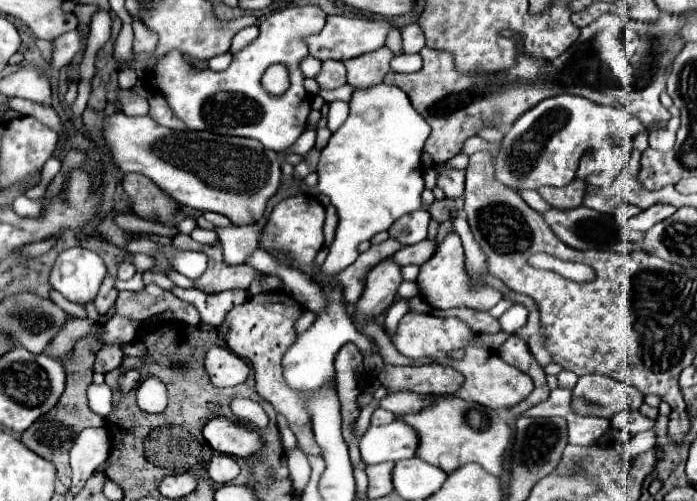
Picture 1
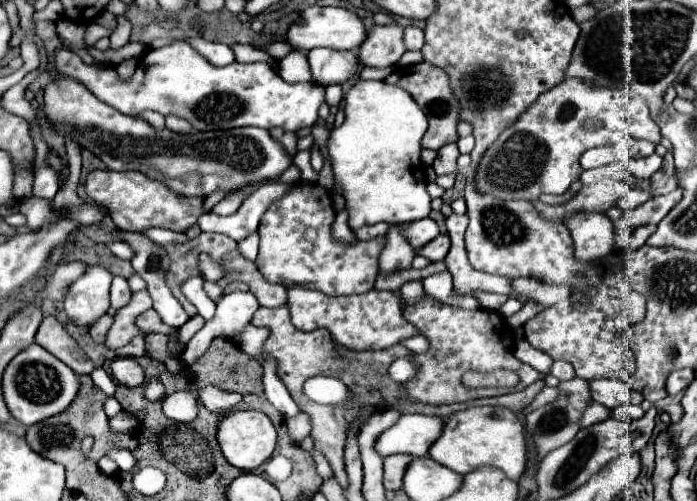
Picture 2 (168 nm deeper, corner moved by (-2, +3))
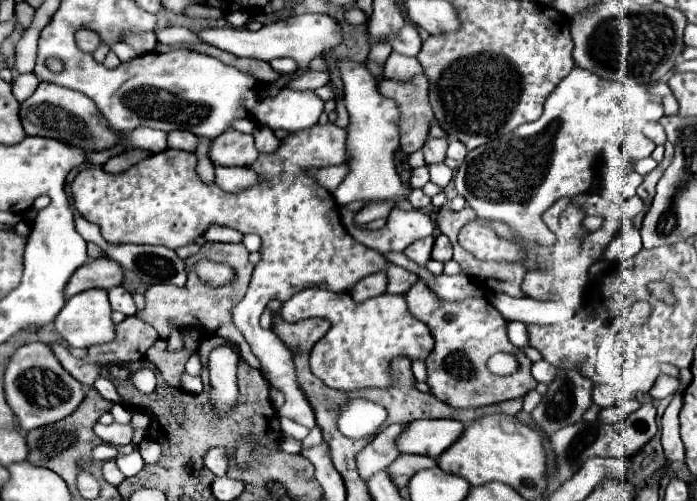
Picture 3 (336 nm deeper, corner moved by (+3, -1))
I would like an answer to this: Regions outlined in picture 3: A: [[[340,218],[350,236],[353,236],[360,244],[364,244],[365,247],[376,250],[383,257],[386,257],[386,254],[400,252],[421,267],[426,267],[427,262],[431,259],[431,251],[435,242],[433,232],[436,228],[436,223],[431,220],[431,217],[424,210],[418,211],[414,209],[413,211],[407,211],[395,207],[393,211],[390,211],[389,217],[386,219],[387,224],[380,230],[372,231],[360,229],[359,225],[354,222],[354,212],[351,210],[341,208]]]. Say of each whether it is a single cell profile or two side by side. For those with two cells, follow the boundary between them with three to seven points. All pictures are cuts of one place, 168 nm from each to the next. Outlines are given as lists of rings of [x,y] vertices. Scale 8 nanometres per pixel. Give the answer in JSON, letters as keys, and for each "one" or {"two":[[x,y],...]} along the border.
{"A":{"two":[[432,235],[426,235],[413,241],[403,252]]}}

